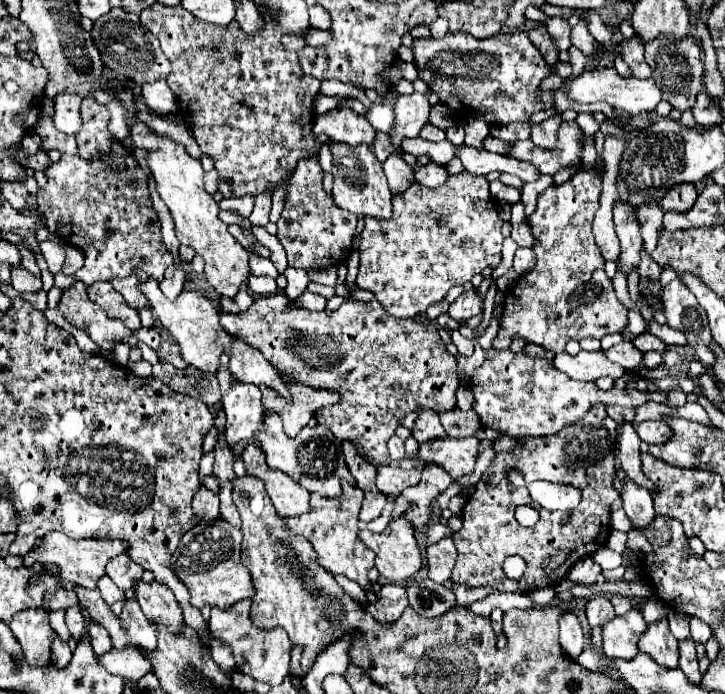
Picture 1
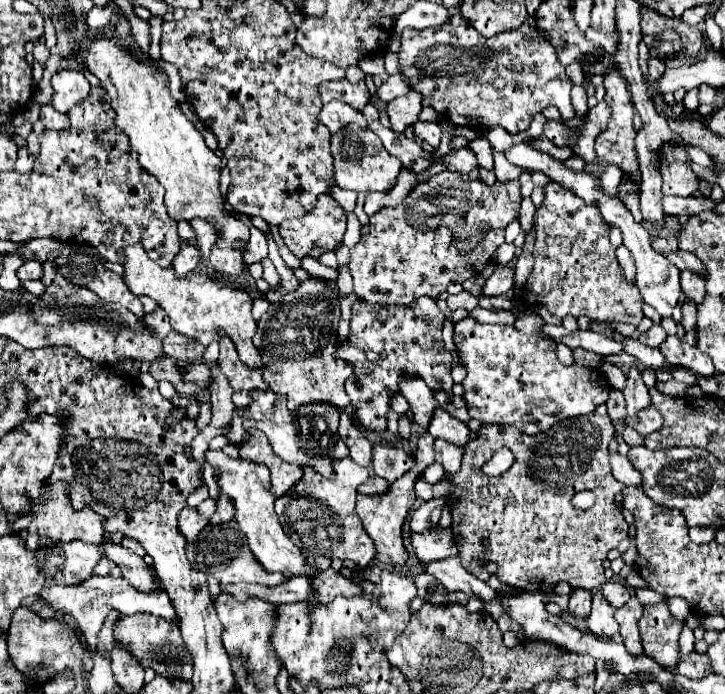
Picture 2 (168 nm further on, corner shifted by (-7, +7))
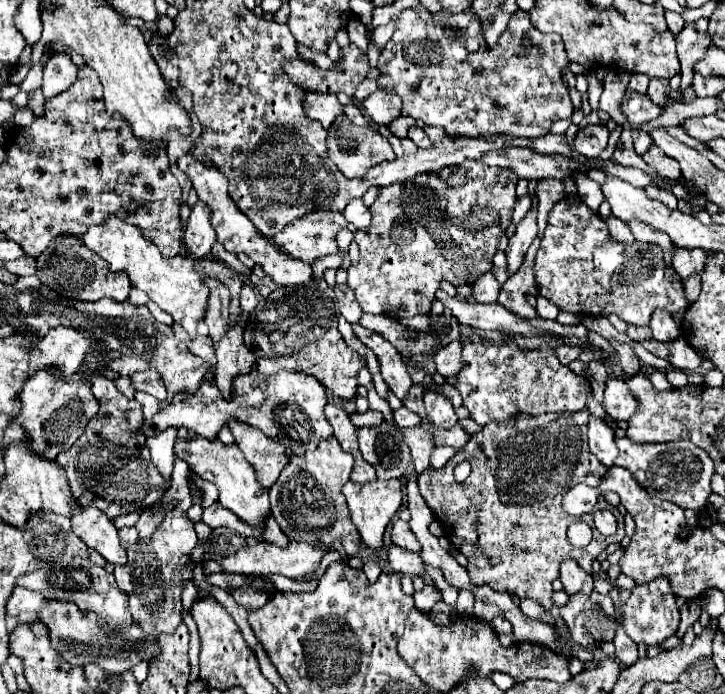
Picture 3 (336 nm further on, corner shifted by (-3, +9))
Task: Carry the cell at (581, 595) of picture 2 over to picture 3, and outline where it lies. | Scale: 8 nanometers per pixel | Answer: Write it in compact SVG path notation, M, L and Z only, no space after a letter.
M568 560L560 566L560 580L566 594L588 594L592 592L592 576L586 574L576 562Z

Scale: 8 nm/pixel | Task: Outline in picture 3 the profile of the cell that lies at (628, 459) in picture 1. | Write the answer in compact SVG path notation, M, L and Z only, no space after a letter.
M612 342L612 346L616 348L618 352L618 358L620 358L620 368L624 372L624 376L636 376L638 370L640 370L640 360L636 358L634 350L628 346L628 344L618 344L618 342Z

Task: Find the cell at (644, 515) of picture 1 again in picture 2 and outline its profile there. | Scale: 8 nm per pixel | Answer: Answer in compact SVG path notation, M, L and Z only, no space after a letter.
M608 452L608 458L612 474L618 482L622 482L624 486L640 486L640 472L628 462L628 458L620 456L618 452Z

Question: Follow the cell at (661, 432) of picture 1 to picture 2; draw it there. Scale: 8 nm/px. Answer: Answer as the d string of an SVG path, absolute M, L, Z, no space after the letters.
M646 406L644 410L640 410L638 414L638 422L634 424L634 430L642 436L658 430L662 426L662 416L654 406Z

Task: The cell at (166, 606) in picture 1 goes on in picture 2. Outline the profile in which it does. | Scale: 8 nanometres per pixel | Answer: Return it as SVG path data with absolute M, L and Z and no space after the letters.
M102 542L102 546L104 546L106 558L112 560L122 570L122 576L136 590L140 590L140 592L158 592L158 586L154 584L152 572L148 570L148 566L144 564L144 560L138 554L124 548L122 544L114 544L114 542Z

